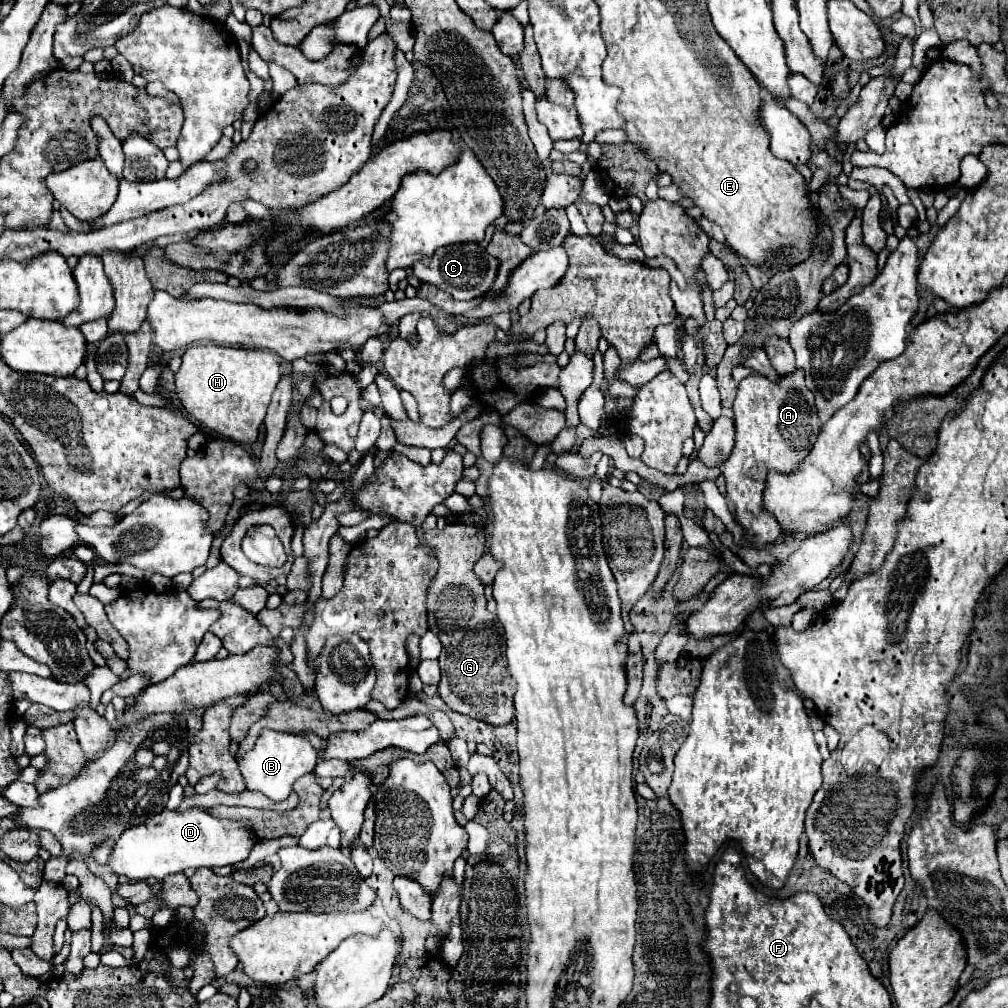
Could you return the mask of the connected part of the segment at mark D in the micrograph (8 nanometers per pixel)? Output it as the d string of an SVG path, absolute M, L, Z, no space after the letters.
M163 809L161 813L147 819L143 825L127 829L115 841L107 865L113 869L113 873L125 875L131 881L145 881L149 877L161 881L165 875L181 873L187 867L199 869L235 865L247 859L253 843L257 841L255 835L247 829L249 825L245 821L219 821L213 815L199 809Z

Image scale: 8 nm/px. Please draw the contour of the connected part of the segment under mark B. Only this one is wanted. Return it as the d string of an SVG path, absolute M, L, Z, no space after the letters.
M263 729L255 747L243 757L243 761L239 761L239 769L247 783L247 789L261 791L269 799L283 801L289 797L293 783L301 775L307 775L315 769L317 757L319 757L319 753L307 737L281 733L281 731L273 731L273 729Z

